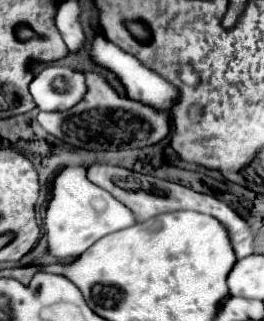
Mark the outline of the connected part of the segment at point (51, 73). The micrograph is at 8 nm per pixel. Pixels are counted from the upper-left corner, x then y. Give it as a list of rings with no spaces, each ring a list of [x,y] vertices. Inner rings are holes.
[[[48,64],[30,82],[30,94],[40,110],[68,110],[82,100],[86,92],[84,74],[68,66]]]

